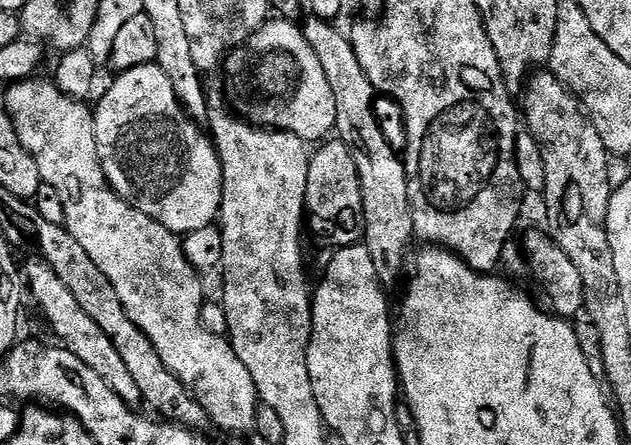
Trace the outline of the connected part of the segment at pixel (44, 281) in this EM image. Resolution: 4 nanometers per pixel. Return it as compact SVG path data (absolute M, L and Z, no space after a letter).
M33 258L26 268L24 265L23 280L27 285L28 295L29 292L33 295L33 300L41 307L41 312L45 315L50 330L61 339L58 341L63 347L71 354L75 354L75 358L79 358L79 362L87 362L87 366L91 366L91 370L95 370L95 374L99 374L99 378L103 378L103 382L107 382L107 386L111 386L111 390L115 390L115 394L119 394L119 398L123 398L123 402L132 406L140 405L142 398L138 383L131 378L130 371L127 370L122 356L115 350L114 343L107 338L107 334L79 306L79 303L75 302L75 297L70 290L67 290L62 279L55 274L51 266L40 258Z

